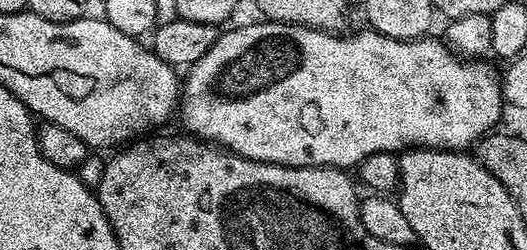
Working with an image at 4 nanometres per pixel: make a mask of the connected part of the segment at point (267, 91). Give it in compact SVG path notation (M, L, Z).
M260 20L261 22L253 22L250 26L237 26L234 30L218 33L215 44L211 44L211 48L197 61L194 66L188 67L189 74L179 86L179 114L181 110L181 122L186 126L188 133L198 140L204 140L210 144L216 144L218 147L227 148L229 153L237 154L241 158L250 158L256 162L270 162L276 166L335 166L338 168L360 167L361 161L367 156L371 156L375 152L404 152L414 148L422 150L456 150L464 151L466 148L472 147L474 143L485 137L494 129L493 126L501 118L501 110L503 111L503 99L501 97L501 80L498 71L493 71L491 67L485 63L485 60L466 60L460 53L454 52L442 39L433 38L434 36L426 36L423 38L412 38L406 42L395 40L391 36L383 36L379 31L372 28L364 28L358 34L345 34L340 38L340 33L330 32L328 30L317 30L314 26L296 26L290 22L270 22L268 20Z

